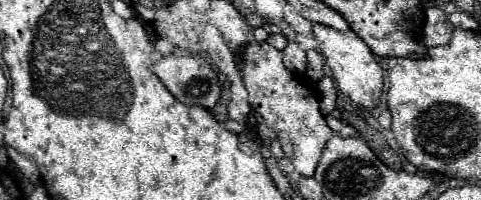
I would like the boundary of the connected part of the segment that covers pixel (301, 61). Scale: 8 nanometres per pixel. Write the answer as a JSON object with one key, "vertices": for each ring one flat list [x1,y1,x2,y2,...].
{"vertices":[[289,42,283,50,283,64,289,72,303,72,305,70,305,50,297,42]]}

